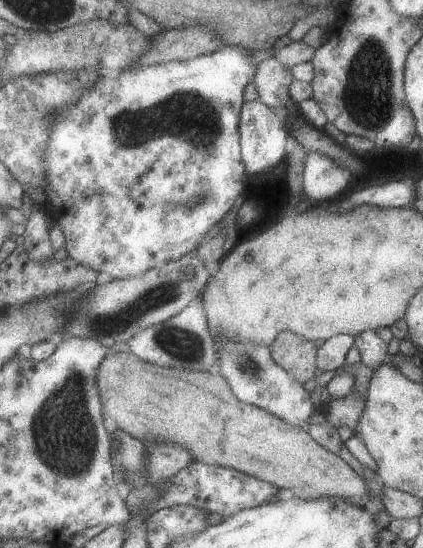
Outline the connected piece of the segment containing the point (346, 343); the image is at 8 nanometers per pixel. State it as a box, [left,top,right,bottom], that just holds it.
[317,333,353,375]

